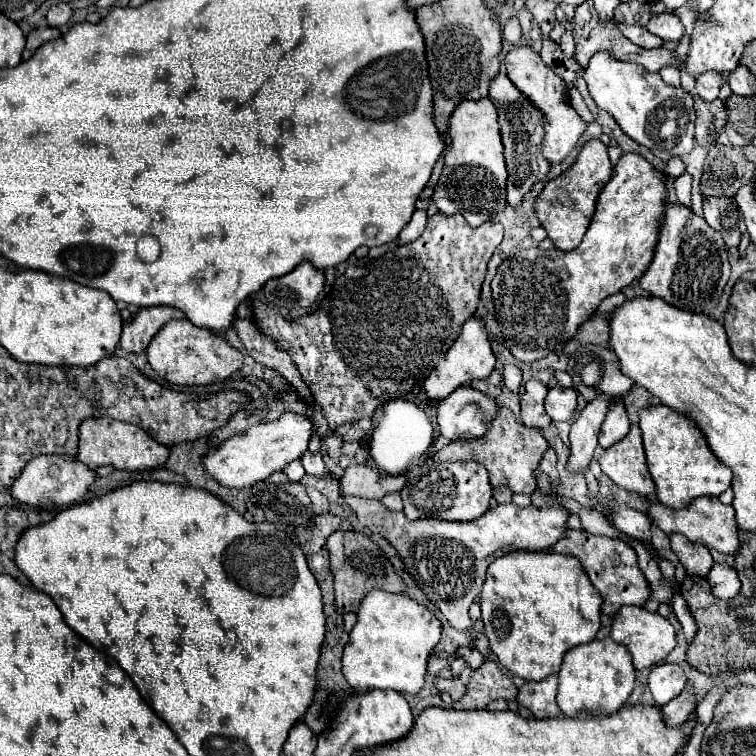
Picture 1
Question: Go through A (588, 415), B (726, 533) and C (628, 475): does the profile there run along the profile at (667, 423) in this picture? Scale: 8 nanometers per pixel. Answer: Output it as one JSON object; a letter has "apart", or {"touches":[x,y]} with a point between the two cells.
{"A":"apart","B":{"touches":[687,504]},"C":{"touches":[646,459]}}

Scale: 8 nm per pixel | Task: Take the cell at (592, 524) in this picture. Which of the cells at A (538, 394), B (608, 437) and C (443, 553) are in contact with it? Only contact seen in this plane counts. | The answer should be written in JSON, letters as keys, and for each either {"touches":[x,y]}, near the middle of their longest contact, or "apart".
{"A":"apart","B":"apart","C":{"touches":[562,506]}}

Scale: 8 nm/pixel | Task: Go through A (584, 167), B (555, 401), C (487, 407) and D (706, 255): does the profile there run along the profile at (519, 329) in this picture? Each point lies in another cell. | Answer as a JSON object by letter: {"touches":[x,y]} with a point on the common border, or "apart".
{"A":{"touches":[591,216]},"B":"apart","C":"apart","D":{"touches":[655,242]}}

